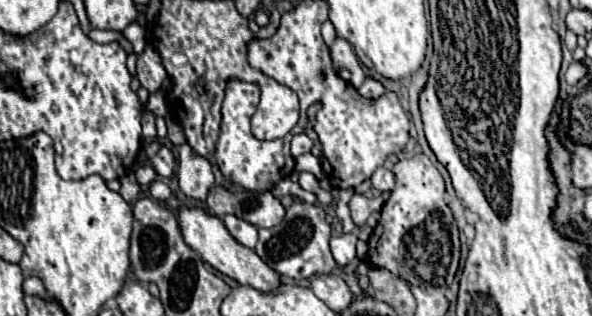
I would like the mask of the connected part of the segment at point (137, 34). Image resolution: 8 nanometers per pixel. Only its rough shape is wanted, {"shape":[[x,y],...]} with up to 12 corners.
{"shape":[[128,25],[122,35],[132,43],[136,55],[144,51],[144,29]]}

